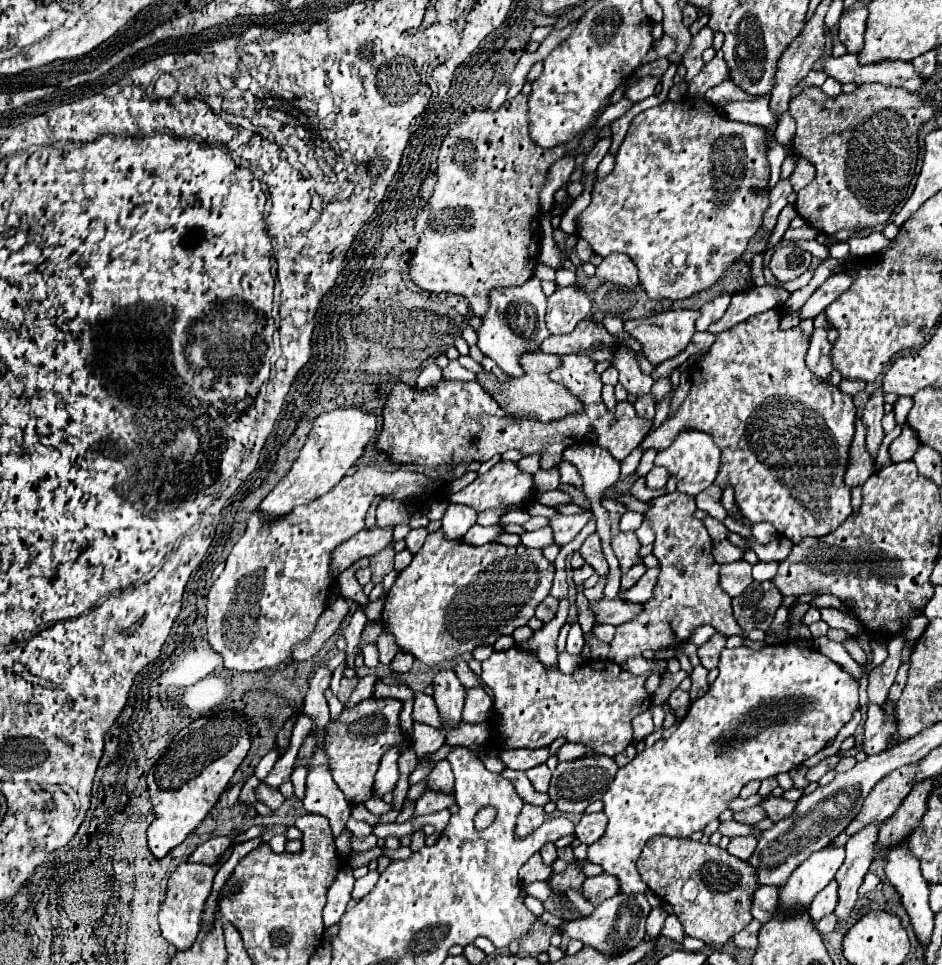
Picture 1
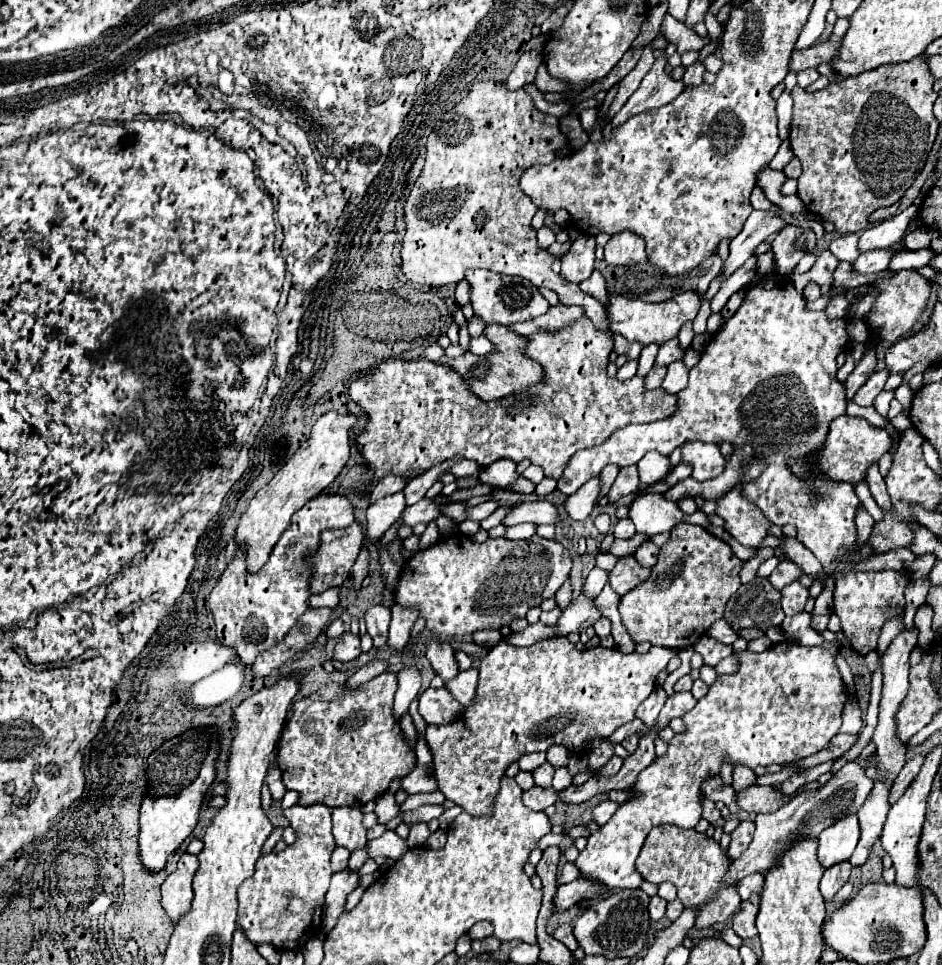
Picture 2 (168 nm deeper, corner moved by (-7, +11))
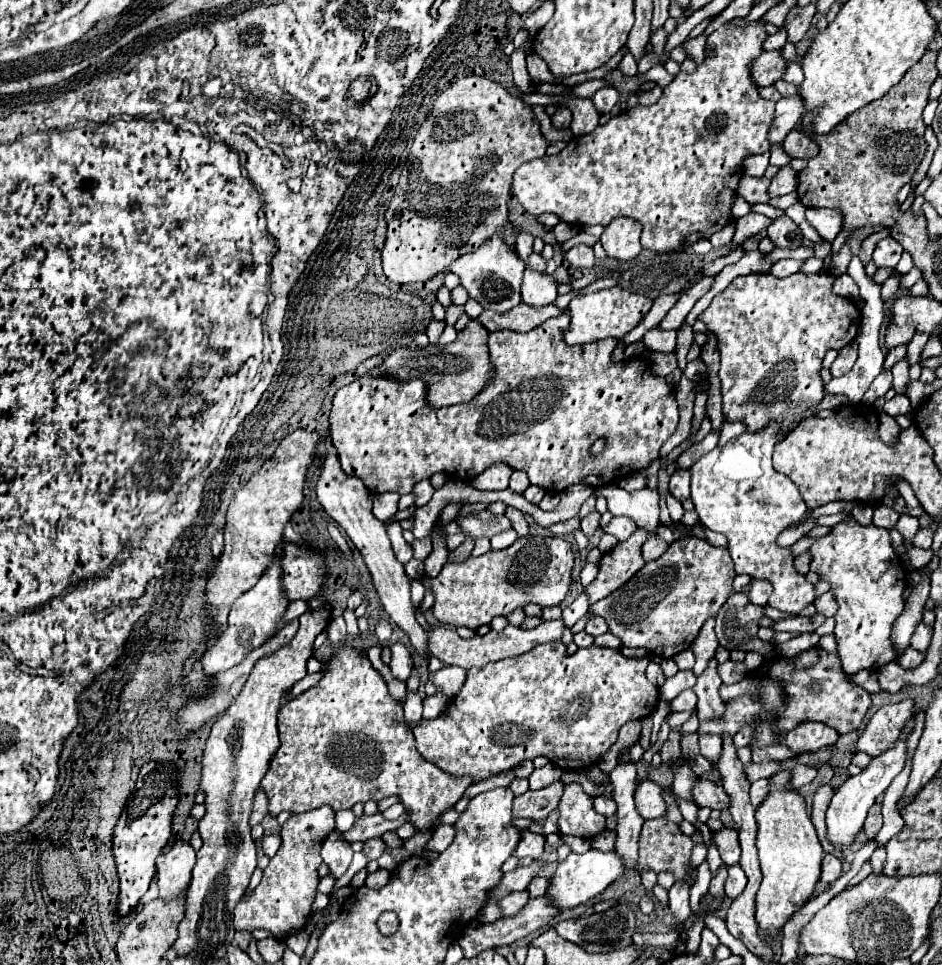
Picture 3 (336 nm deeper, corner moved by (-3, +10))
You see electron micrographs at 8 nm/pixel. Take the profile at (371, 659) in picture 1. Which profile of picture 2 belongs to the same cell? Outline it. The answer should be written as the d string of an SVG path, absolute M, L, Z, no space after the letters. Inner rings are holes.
M373 606L365 614L365 624L367 624L367 634L373 638L373 646L379 648L387 642L387 630L391 622L391 610L385 606Z

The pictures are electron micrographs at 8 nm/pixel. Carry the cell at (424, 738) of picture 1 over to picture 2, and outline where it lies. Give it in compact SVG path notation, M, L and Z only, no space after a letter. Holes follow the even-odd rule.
M567 638L543 640L527 648L515 648L499 642L479 664L475 704L465 706L463 716L459 716L455 724L425 728L439 792L469 814L479 816L489 812L499 790L501 776L509 764L517 762L523 754L545 752L555 744L565 746L573 754L583 754L591 740L611 736L619 726L635 718L639 704L655 690L657 674L667 668L667 662L675 654L677 650L665 646L651 646L647 654L623 654L617 648L603 646L577 650Z

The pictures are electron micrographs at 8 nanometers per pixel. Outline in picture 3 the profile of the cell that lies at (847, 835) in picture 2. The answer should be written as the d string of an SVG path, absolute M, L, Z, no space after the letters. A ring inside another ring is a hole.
M913 719L907 723L907 729L903 731L903 737L901 737L899 745L895 745L895 747L887 749L887 753L875 757L863 773L859 773L855 777L849 777L841 785L841 789L833 795L831 805L827 807L827 841L833 845L835 853L843 853L843 851L853 847L857 833L863 831L863 823L867 819L869 807L875 803L877 795L883 793L889 787L893 777L897 777L897 773L903 769L903 765L905 765L905 737L911 729L913 729Z

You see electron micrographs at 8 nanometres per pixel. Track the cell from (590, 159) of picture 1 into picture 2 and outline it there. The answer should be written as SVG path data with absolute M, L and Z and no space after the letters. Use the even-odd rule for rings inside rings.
M661 50L661 56L655 60L647 76L641 80L639 88L633 92L633 96L627 100L627 104L613 116L611 126L617 128L625 124L631 116L651 110L651 108L661 108L669 104L675 96L679 96L685 88L681 80L673 80L669 74L665 74L665 64L667 64L667 54Z

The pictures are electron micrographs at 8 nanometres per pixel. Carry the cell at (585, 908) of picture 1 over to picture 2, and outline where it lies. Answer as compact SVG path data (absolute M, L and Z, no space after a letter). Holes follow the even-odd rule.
M565 864L561 870L561 876L557 878L557 884L565 884L565 882L573 882L575 878L579 878L579 870L575 868L575 864Z

